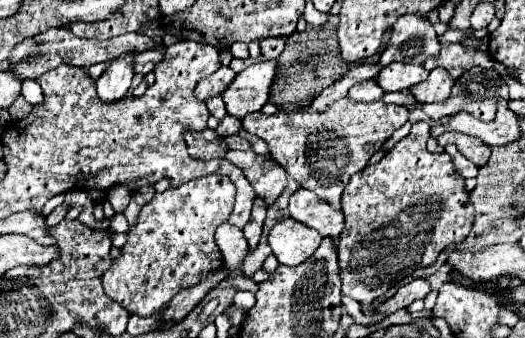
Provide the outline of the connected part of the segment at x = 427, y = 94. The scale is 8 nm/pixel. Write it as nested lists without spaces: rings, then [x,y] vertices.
[[[438,67],[438,69],[430,71],[426,81],[414,85],[410,91],[418,103],[440,103],[440,101],[446,101],[452,85],[454,85],[454,81],[446,73],[446,69]]]

